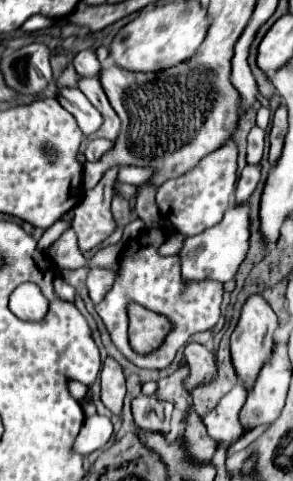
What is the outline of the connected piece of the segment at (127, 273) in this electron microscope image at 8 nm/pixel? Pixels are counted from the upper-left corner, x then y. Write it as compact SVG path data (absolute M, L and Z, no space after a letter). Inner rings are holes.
M144 229L138 237L128 241L126 247L126 259L122 261L120 275L116 277L112 289L106 293L106 297L98 303L98 315L102 317L114 345L120 349L122 355L128 357L138 367L148 369L164 369L174 361L176 351L186 345L188 337L198 331L208 331L216 325L220 319L220 303L222 303L222 283L216 281L202 281L184 285L180 277L180 261L176 255L172 257L160 257L158 247L164 243L166 235L162 229ZM136 301L149 310L166 315L170 323L174 323L174 331L166 335L166 343L158 347L158 351L150 355L138 355L128 341L128 321L126 321L126 303Z

